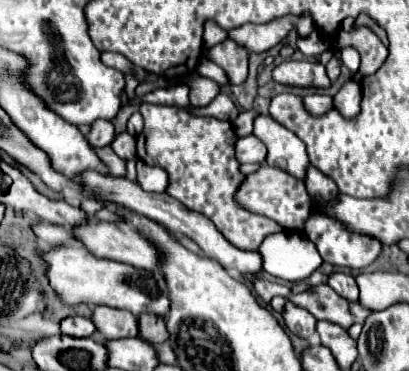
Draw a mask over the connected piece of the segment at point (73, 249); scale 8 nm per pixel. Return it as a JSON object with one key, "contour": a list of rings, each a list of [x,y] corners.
{"contour":[[[84,245],[56,247],[52,251],[46,251],[42,257],[48,263],[50,285],[68,305],[76,305],[76,303],[86,303],[88,307],[108,305],[116,309],[126,309],[136,317],[142,313],[166,317],[170,311],[168,285],[160,271],[136,269],[126,263],[94,257]]]}

